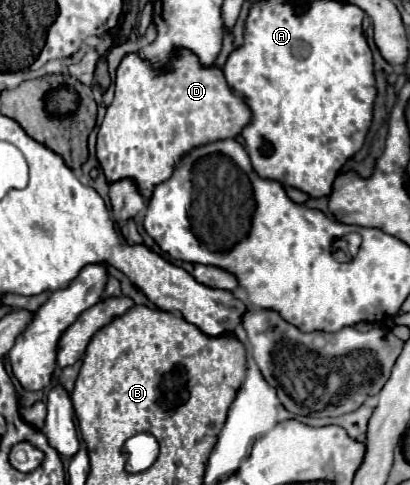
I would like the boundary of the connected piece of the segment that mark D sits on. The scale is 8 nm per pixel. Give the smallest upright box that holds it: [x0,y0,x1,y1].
[97,48,251,200]

